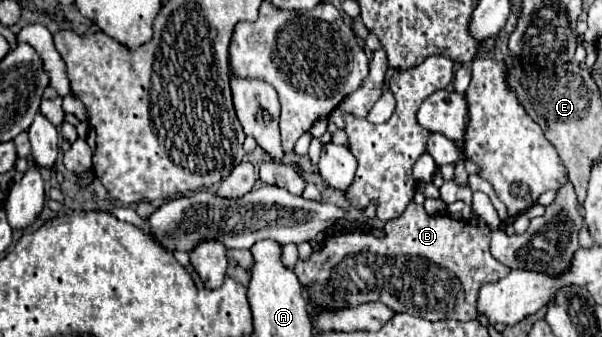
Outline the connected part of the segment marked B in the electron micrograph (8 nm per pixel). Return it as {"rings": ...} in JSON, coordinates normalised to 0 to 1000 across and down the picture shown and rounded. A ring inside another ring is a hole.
{"rings":[[[679,602],[663,656],[646,662],[646,697],[636,709],[603,685],[556,697],[513,769],[497,769],[490,804],[507,846],[513,905],[527,917],[560,923],[630,887],[659,929],[693,935],[709,953],[782,953],[792,947],[792,864],[849,804],[819,769],[812,703],[809,674],[759,656],[743,632],[709,638],[703,608]]]}

